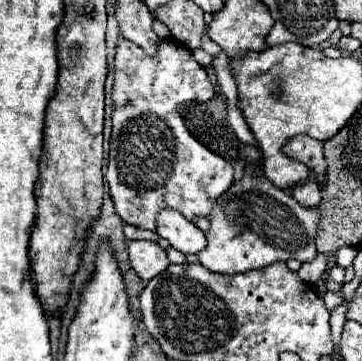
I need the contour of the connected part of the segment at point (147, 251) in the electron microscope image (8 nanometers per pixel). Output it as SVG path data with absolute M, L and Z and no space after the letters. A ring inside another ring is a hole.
M133 240L133 242L127 242L127 252L129 252L131 266L135 268L135 272L143 282L149 282L151 278L167 270L167 266L171 264L167 258L167 252L157 242Z

